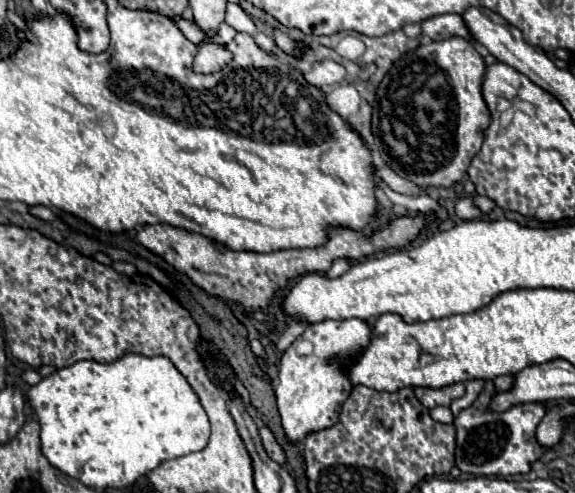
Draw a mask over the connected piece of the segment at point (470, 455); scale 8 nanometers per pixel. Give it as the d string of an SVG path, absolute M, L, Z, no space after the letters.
M488 382L484 392L478 396L478 400L466 408L458 420L454 420L456 426L456 466L474 476L512 476L512 474L528 474L532 464L544 454L544 448L538 446L534 432L542 416L546 414L542 404L530 402L512 406L506 412L490 412L488 402L492 398L494 384Z

